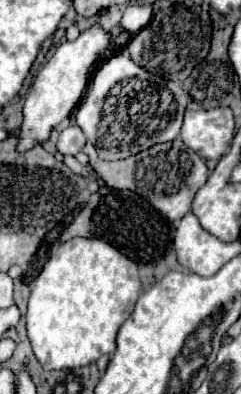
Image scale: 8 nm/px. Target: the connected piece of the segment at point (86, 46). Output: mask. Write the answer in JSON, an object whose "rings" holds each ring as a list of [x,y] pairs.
{"rings":[[[93,25],[91,29],[81,33],[75,41],[71,41],[71,43],[65,41],[57,47],[55,55],[37,73],[33,87],[29,89],[29,95],[25,99],[23,123],[21,123],[21,129],[17,135],[19,153],[31,151],[31,147],[35,147],[35,143],[41,145],[41,143],[49,141],[53,127],[57,127],[65,117],[71,115],[71,111],[75,109],[75,105],[79,103],[79,99],[87,87],[89,71],[93,69],[95,61],[99,59],[99,53],[103,53],[103,49],[107,45],[109,45],[109,35],[99,25]]]}

